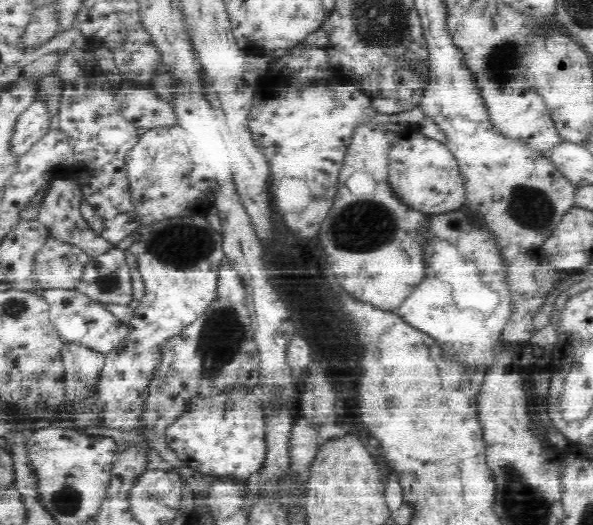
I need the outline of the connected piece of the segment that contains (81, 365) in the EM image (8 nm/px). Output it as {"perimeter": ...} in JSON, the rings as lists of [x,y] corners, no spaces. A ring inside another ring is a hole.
{"perimeter":[[[67,343],[60,353],[64,369],[67,371],[67,396],[64,401],[69,402],[91,395],[91,386],[96,383],[99,371],[103,369],[105,355],[97,353],[79,343]],[[89,385],[89,387],[87,387]]]}

